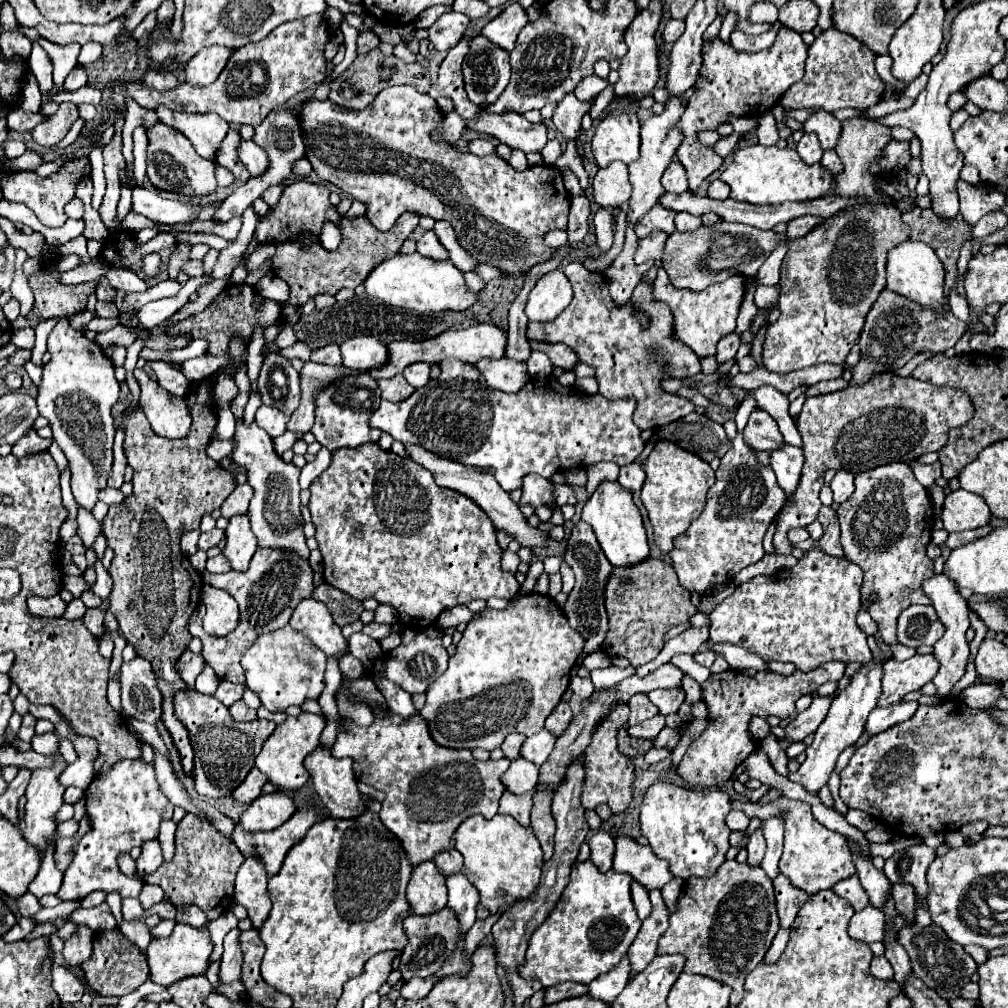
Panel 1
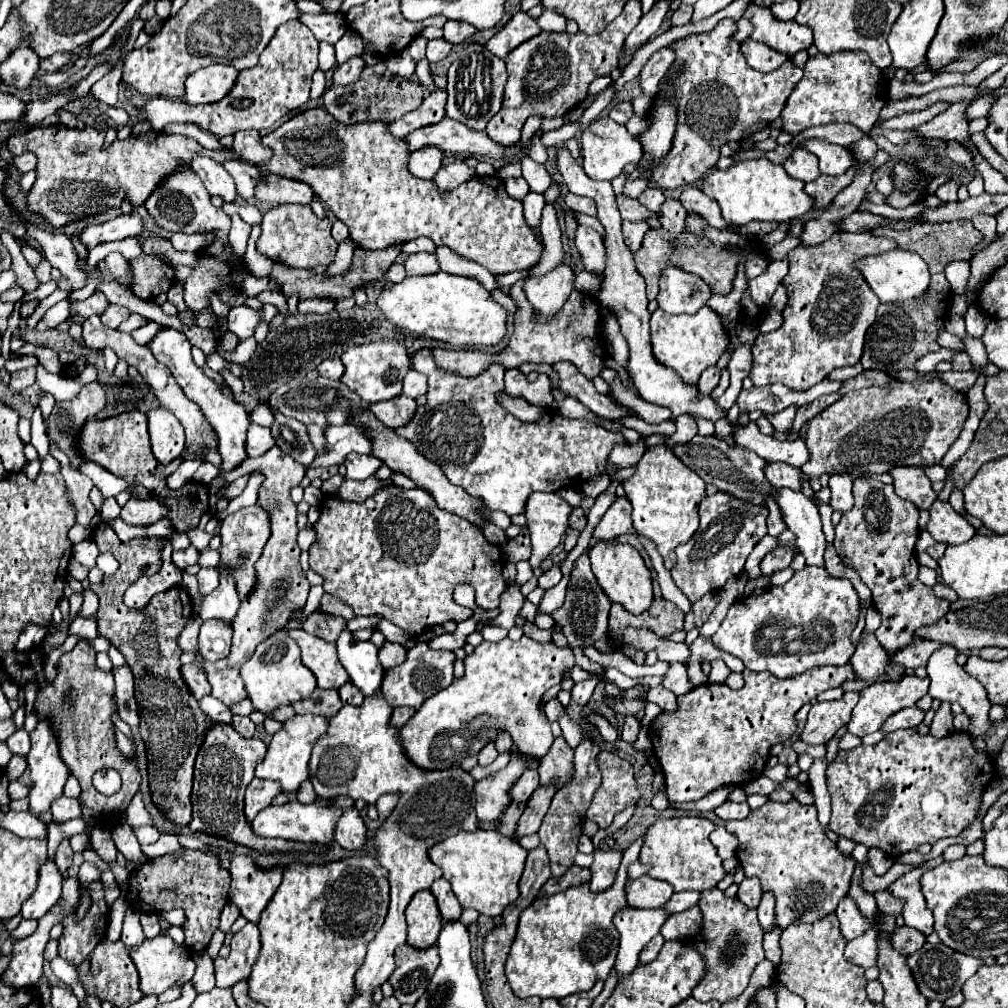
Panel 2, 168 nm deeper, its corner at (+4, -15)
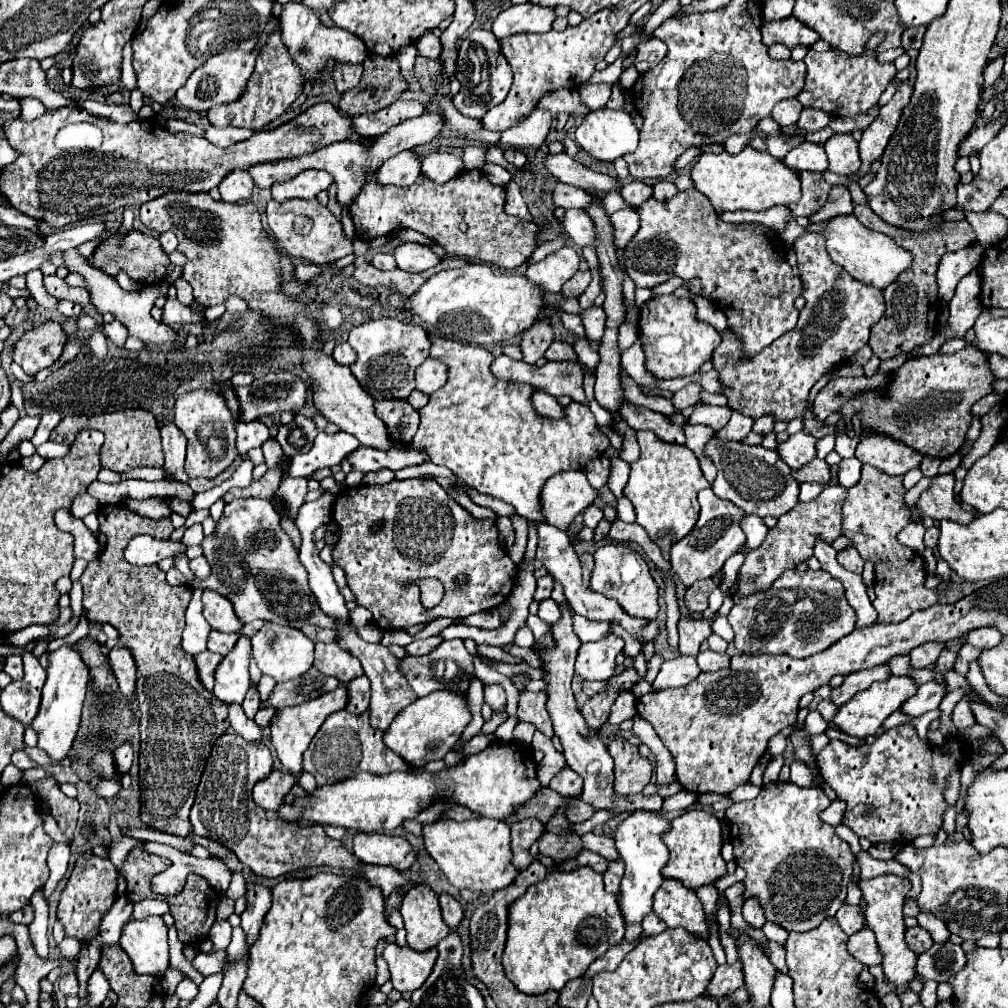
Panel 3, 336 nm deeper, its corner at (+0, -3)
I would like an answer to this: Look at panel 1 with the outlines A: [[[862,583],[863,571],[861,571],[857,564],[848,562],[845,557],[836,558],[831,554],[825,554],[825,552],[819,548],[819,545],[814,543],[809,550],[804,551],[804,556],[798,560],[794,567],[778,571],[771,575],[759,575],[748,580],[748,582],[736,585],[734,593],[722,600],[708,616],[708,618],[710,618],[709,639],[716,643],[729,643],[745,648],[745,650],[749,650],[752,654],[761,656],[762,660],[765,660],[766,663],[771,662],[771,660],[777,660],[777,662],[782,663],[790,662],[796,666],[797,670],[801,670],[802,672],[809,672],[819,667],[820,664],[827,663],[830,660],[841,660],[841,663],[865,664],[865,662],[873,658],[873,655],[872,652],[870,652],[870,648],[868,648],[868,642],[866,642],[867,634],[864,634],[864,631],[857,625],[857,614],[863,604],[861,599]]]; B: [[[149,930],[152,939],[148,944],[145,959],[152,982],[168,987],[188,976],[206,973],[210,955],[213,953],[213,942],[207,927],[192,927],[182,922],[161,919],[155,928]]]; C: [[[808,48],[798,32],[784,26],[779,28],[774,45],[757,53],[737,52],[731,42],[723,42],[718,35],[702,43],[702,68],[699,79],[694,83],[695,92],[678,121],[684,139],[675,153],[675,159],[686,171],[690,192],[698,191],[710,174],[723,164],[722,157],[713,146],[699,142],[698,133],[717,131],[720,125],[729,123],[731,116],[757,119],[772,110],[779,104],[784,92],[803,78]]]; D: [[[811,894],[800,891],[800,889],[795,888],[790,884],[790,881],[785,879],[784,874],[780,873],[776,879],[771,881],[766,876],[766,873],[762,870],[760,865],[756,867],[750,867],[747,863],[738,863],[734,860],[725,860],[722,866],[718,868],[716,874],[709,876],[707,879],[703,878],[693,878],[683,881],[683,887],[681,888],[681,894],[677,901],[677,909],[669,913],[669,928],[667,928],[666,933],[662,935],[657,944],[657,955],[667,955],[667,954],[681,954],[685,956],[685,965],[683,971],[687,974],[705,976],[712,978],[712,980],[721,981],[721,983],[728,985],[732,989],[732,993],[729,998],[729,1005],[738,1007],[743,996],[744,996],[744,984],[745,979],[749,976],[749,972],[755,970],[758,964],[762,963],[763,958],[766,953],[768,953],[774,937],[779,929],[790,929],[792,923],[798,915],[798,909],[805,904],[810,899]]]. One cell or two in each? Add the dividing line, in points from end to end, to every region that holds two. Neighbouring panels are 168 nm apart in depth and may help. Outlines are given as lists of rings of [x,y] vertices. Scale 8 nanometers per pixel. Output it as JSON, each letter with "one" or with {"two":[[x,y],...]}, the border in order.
{"A":"one","B":{"two":[[177,922],[168,935],[152,937]]},"C":"one","D":{"two":[[772,881],[775,912],[778,917],[779,928]]}}

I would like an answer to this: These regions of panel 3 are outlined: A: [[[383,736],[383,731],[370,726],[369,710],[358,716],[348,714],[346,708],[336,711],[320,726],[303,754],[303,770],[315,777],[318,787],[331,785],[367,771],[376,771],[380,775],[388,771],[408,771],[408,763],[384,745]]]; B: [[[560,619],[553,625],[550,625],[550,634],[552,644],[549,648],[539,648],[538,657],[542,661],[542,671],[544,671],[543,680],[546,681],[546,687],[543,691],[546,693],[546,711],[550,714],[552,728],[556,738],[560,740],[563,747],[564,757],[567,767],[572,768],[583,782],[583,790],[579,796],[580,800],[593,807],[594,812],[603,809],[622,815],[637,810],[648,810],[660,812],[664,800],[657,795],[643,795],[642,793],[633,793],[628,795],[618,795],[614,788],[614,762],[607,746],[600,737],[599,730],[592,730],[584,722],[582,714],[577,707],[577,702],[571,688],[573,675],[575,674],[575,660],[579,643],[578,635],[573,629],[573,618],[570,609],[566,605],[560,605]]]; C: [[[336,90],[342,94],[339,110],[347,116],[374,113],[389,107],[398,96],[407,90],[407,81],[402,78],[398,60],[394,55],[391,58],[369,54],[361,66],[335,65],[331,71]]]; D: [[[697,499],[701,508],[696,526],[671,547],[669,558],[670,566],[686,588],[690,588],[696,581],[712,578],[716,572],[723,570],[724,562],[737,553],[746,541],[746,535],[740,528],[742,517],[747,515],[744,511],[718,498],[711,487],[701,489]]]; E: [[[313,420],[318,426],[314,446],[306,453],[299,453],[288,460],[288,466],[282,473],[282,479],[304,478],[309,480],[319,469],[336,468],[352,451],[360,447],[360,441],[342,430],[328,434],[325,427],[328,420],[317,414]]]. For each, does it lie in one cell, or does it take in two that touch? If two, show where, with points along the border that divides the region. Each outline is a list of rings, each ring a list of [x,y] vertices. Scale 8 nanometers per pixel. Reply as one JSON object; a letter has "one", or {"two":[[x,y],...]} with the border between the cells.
{"A":"one","B":"one","C":{"two":[[362,65],[359,82],[354,88],[346,90],[342,94]]},"D":"one","E":"one"}

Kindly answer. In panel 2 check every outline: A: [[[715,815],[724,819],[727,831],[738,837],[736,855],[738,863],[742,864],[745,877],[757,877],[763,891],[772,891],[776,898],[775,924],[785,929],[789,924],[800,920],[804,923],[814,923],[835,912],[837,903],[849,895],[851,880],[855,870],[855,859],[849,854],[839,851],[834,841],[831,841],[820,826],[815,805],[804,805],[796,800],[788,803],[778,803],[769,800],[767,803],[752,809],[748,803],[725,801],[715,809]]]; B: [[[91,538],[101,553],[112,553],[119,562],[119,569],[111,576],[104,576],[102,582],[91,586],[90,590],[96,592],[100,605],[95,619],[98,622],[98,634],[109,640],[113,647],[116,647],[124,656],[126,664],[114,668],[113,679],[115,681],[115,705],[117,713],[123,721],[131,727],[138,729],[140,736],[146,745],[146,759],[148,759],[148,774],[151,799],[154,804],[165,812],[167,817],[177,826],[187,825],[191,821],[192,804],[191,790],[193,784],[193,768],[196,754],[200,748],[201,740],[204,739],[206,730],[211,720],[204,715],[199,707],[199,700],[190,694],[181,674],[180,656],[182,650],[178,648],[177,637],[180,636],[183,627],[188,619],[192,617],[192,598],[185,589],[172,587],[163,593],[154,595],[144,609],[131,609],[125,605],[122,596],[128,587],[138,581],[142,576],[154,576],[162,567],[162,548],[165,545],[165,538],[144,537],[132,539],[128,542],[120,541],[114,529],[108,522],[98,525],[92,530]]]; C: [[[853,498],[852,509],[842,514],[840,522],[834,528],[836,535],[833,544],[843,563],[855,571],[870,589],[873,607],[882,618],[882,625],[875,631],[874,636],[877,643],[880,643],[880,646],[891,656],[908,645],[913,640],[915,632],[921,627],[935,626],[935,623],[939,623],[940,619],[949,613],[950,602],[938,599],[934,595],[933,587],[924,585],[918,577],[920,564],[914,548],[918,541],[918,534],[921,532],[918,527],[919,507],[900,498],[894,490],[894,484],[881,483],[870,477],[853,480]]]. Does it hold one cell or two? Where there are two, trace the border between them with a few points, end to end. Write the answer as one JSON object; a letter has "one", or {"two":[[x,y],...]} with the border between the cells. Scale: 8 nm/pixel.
{"A":{"two":[[753,809],[744,818],[726,821]]},"B":{"two":[[126,664],[133,675],[139,726]]},"C":"one"}

